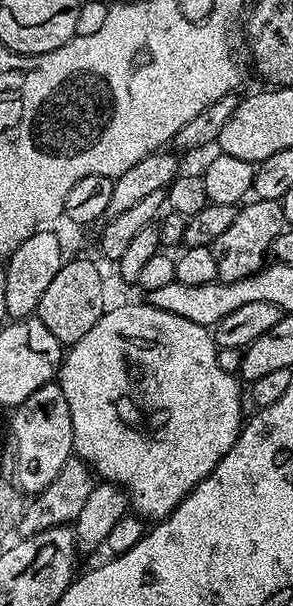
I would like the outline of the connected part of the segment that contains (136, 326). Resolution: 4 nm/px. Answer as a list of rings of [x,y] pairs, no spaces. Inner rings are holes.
[[[149,302],[122,304],[119,308],[113,308],[102,313],[96,326],[92,326],[92,330],[88,330],[88,334],[84,334],[84,338],[80,338],[80,342],[69,345],[56,380],[64,390],[64,398],[68,398],[68,410],[72,410],[76,456],[89,465],[103,481],[118,485],[129,497],[129,503],[137,515],[147,521],[157,522],[166,519],[173,508],[201,480],[208,478],[208,474],[212,474],[212,470],[216,470],[220,458],[224,458],[224,454],[228,454],[228,450],[232,450],[244,423],[244,415],[242,416],[244,388],[241,388],[243,385],[235,373],[220,370],[219,347],[214,342],[211,329],[200,326],[196,322],[188,322],[188,318],[180,318],[180,314],[168,314],[168,310],[160,310]]]

